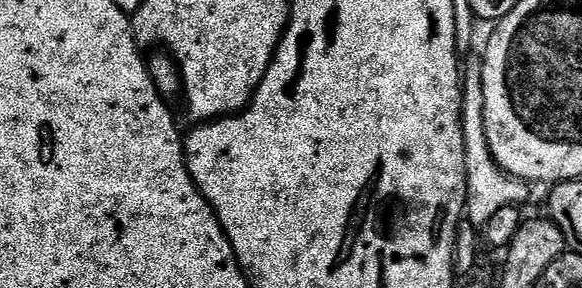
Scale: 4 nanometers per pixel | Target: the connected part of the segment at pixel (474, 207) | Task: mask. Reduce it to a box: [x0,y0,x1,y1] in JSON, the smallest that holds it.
[462,58,530,229]

